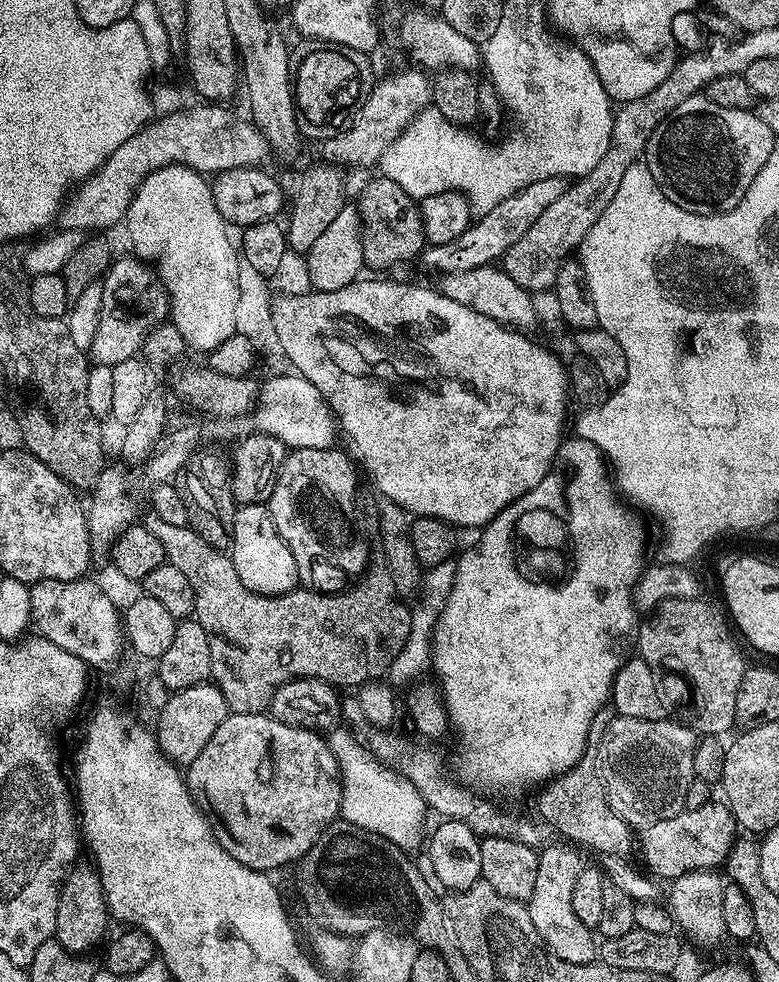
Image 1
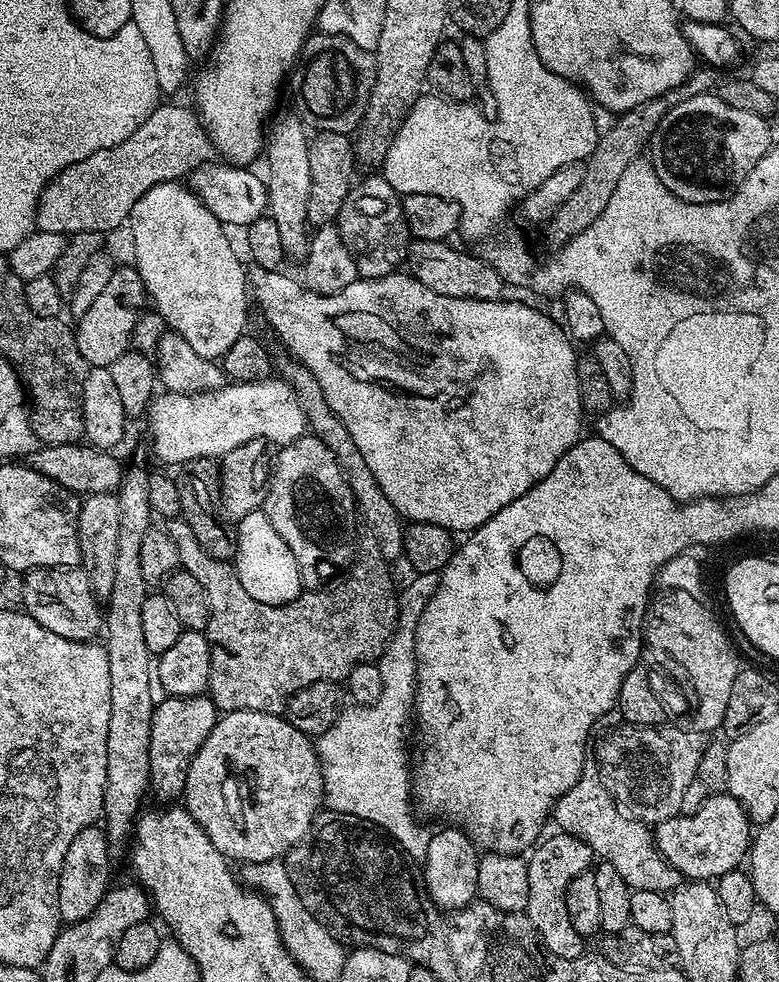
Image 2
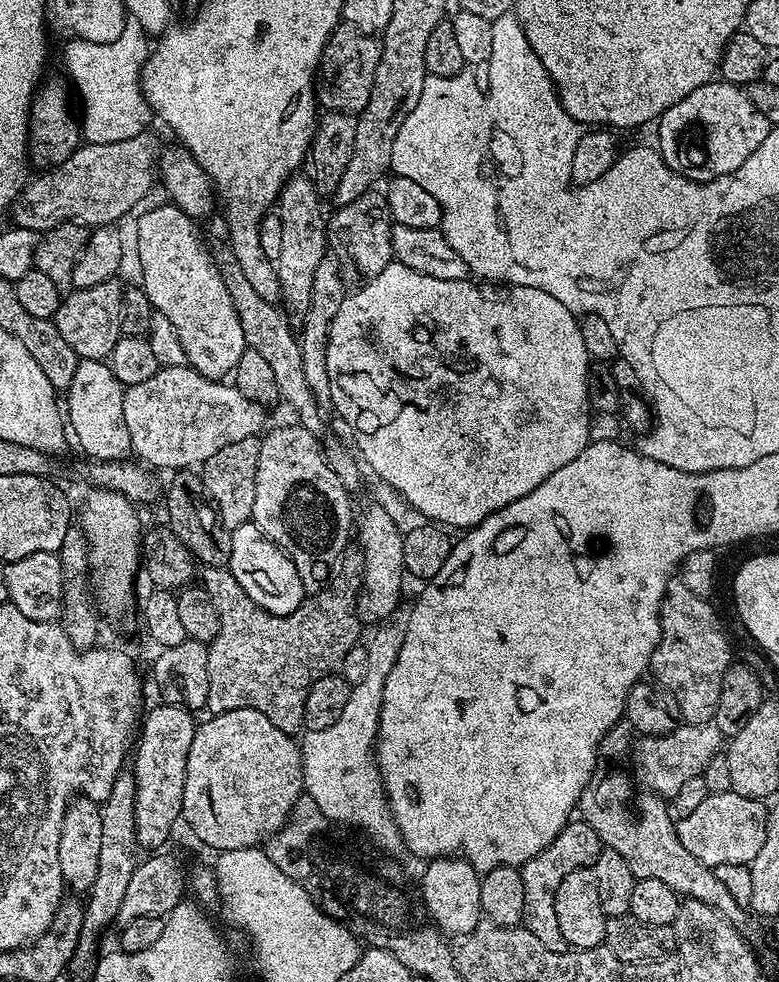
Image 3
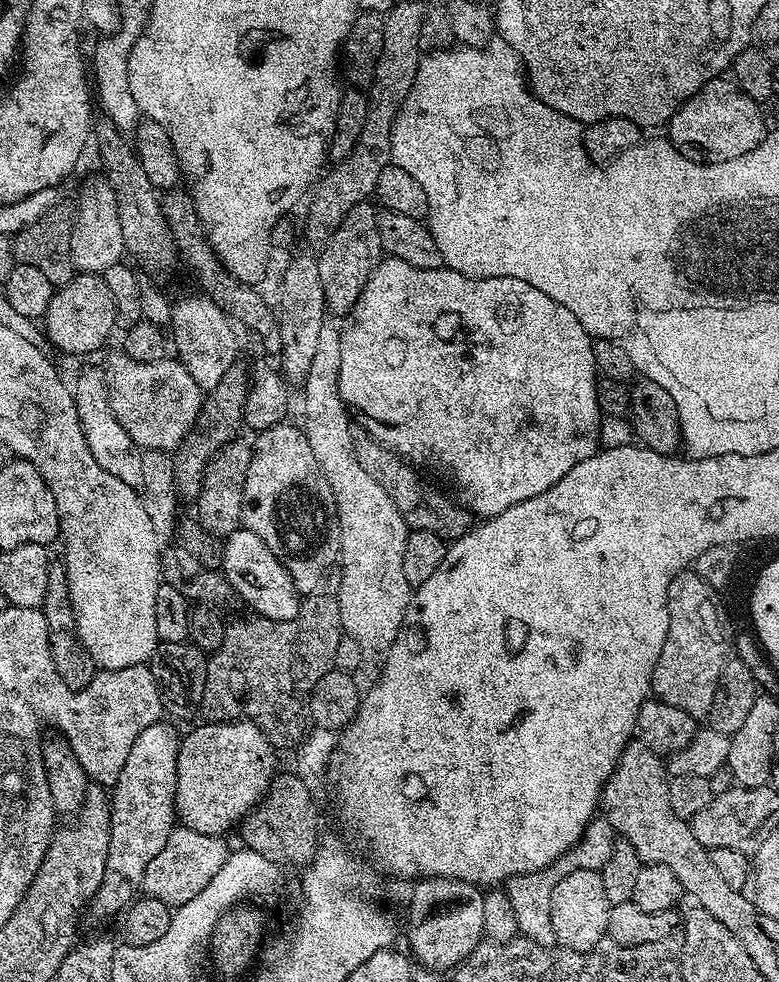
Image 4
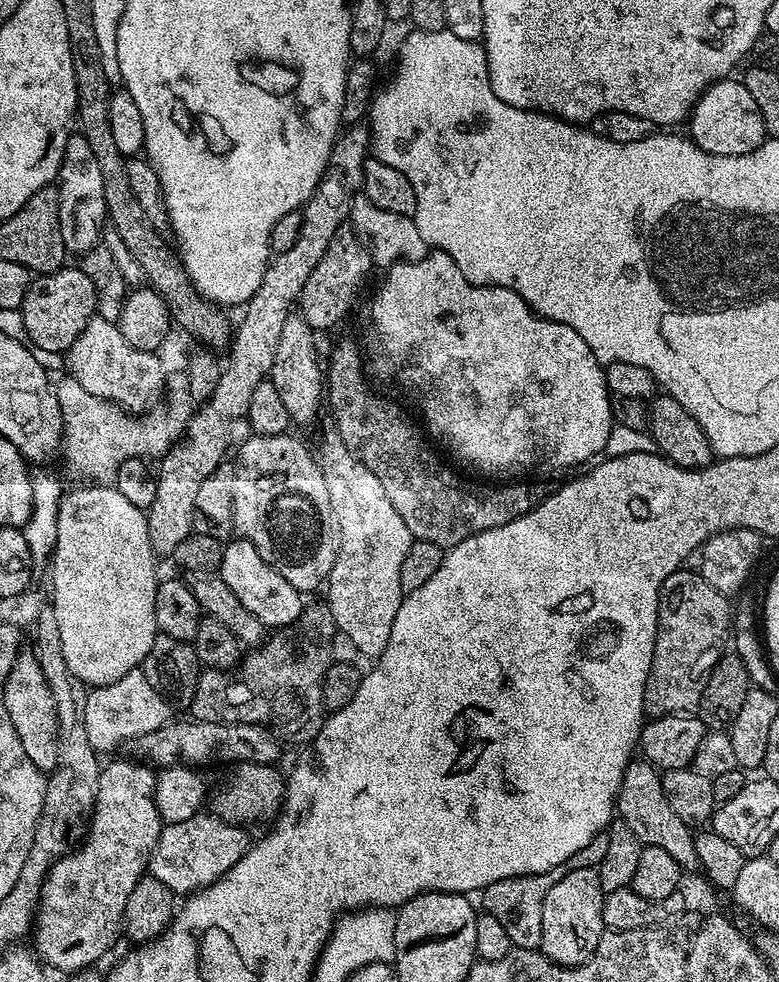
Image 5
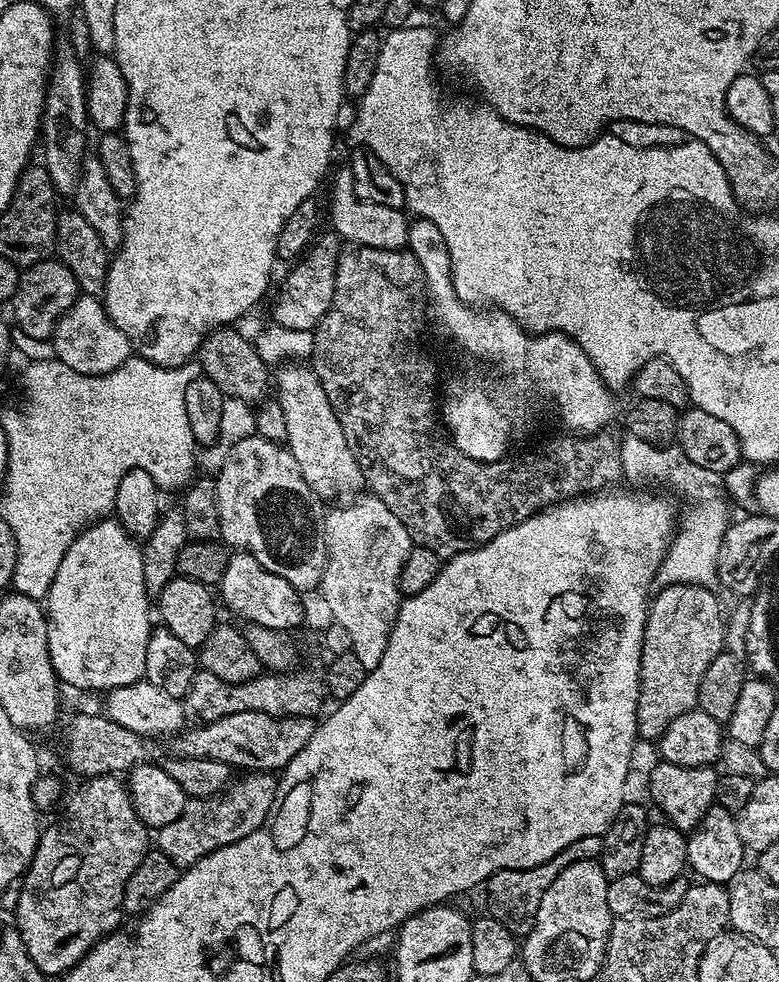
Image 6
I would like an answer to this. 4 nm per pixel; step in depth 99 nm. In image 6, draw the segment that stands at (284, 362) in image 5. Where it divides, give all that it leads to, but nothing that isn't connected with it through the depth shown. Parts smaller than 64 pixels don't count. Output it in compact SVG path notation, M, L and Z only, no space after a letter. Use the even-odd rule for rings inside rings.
M304 362L285 363L277 372L280 373L274 376L274 399L282 406L282 415L286 418L286 447L294 454L294 462L298 462L302 478L306 478L312 493L324 502L332 502L328 500L343 492L355 493L355 488L362 484L360 467L346 442L346 434L342 434L334 406L330 406L330 398L326 398L326 390L322 390L322 382L318 382L314 370Z

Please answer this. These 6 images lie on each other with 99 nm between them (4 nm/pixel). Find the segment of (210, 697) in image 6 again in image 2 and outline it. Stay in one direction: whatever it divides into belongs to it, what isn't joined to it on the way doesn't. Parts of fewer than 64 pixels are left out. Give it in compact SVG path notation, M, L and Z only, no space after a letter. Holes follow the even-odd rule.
M183 518L167 521L166 530L178 550L178 558L180 559L179 567L185 572L194 574L194 578L198 578L198 583L202 586L202 594L206 594L206 602L208 603L206 635L208 643L212 645L212 665L210 666L210 682L208 683L207 695L212 697L217 709L221 713L241 712L242 710L283 713L288 707L288 700L298 690L302 690L319 680L330 680L333 682L347 681L350 670L354 670L354 666L379 661L380 655L384 653L384 647L388 645L390 638L394 634L396 619L398 618L398 606L396 605L398 588L397 585L392 585L392 576L388 573L390 564L389 561L385 560L382 550L378 550L378 538L374 538L374 534L370 534L367 530L361 531L356 536L354 559L347 565L346 571L348 573L341 580L334 581L329 588L320 586L315 590L301 591L298 598L294 598L285 604L267 604L266 602L258 602L258 598L250 598L250 594L246 594L246 589L242 587L242 582L238 578L235 567L229 561L210 558L210 554L206 554L206 550L202 550L202 546L198 546L198 542L194 538L194 530L190 530L190 526Z

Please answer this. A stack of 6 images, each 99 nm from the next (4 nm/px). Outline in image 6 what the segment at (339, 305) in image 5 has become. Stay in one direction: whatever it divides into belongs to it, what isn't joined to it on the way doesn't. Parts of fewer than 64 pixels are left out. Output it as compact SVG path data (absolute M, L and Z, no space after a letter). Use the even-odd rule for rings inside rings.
M324 230L317 235L313 245L291 265L288 277L276 296L276 305L272 308L272 316L277 325L290 330L306 330L312 332L321 318L330 310L334 298L334 278L336 264L340 261L342 241L339 234Z

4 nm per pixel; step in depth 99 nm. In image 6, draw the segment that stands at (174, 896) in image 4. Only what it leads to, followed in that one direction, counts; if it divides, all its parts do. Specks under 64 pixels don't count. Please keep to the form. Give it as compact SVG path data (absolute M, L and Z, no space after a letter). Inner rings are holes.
M266 772L241 776L244 777L240 781L237 779L221 796L189 799L176 821L170 826L162 826L155 833L155 847L166 853L178 866L187 866L206 858L206 854L222 846L230 846L246 838L246 834L254 834L254 830L266 822L266 814L276 797L278 780L275 775Z

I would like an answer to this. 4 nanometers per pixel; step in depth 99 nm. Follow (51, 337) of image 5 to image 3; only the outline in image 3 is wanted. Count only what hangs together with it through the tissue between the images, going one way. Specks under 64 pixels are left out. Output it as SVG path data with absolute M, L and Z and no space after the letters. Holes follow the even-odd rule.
M113 278L98 286L78 288L69 291L61 299L54 323L58 326L58 334L66 338L66 343L70 345L70 350L74 350L77 358L107 361L112 355L114 346L120 341L125 285L119 284L118 281L119 279Z

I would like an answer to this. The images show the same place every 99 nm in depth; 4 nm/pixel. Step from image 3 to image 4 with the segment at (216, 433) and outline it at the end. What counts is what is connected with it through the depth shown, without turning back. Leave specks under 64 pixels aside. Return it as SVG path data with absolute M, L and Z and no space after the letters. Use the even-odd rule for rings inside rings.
M119 354L106 365L106 377L110 406L118 422L125 427L140 449L153 448L167 453L179 449L189 432L197 427L202 415L202 389L181 364L179 359L165 358L154 362L131 360L126 354Z

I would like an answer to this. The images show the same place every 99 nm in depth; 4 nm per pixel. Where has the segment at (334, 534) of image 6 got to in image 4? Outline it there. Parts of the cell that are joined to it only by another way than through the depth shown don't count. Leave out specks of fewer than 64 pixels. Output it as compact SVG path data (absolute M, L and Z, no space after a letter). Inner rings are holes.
M325 326L318 338L318 350L310 366L310 374L302 382L302 427L310 442L310 450L314 450L314 458L318 458L321 470L332 483L336 499L340 523L338 599L343 635L354 638L354 642L366 650L387 650L398 638L398 630L402 630L414 591L414 585L406 582L406 574L402 571L402 554L406 554L406 538L410 529L390 494L386 494L386 490L366 474L362 462L354 458L350 409L338 390L338 374L342 366L340 334L339 327Z

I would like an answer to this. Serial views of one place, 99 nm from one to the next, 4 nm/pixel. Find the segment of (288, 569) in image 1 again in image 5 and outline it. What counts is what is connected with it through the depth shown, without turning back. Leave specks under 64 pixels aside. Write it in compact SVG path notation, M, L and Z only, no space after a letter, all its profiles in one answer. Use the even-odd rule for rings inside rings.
M232 538L224 544L218 575L226 582L226 586L230 586L230 590L234 590L234 595L241 600L242 606L246 606L246 610L250 610L250 614L254 614L254 618L261 620L269 629L275 630L293 624L305 610L305 597L297 588L290 586L290 582L286 582L286 578L282 578L278 570L269 566L262 554L258 554L258 550L250 546L250 542Z

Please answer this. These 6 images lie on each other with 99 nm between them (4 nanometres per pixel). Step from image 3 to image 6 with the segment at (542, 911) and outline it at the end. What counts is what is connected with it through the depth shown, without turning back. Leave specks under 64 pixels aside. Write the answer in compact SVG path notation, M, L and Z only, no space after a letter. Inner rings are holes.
M601 837L578 838L578 842L566 846L566 850L562 850L557 856L550 858L550 862L542 862L542 866L534 866L526 870L498 870L486 881L486 889L488 888L487 915L502 922L502 926L506 926L506 930L510 930L513 936L517 938L527 936L538 918L538 905L542 902L542 894L546 894L546 890L550 890L550 882L554 882L554 878L558 878L558 874L562 874L562 870L566 870L566 866L570 866L574 862L596 860L601 850Z

